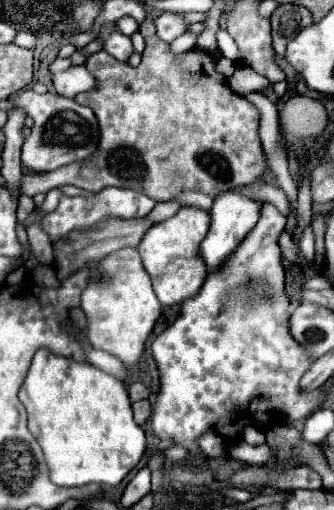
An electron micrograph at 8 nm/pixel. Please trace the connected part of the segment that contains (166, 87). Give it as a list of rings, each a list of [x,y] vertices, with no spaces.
[[[145,19],[139,25],[139,33],[145,37],[145,51],[139,67],[129,67],[123,61],[115,61],[109,53],[101,51],[91,55],[85,65],[97,77],[99,89],[91,93],[79,93],[77,103],[93,109],[99,121],[99,149],[87,157],[87,161],[75,161],[59,167],[51,173],[23,175],[21,193],[33,197],[47,193],[53,187],[75,185],[91,193],[115,185],[127,187],[153,197],[155,201],[169,201],[181,191],[201,191],[207,195],[219,195],[221,191],[251,185],[265,171],[265,155],[257,135],[259,111],[241,95],[233,95],[227,79],[215,71],[213,55],[201,49],[189,49],[173,53],[169,43],[159,41],[155,35],[153,19]]]

